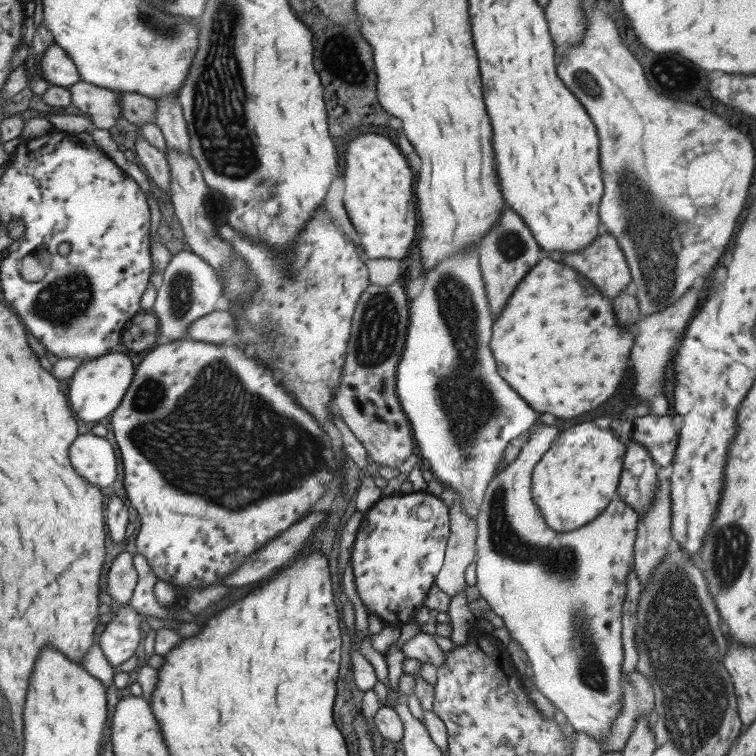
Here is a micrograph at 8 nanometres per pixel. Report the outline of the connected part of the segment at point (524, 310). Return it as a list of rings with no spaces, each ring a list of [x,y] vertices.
[[[547,257],[541,259],[521,280],[507,302],[494,316],[489,348],[495,358],[499,376],[537,412],[555,414],[559,418],[573,418],[595,410],[619,386],[625,376],[629,350],[633,346],[633,332],[621,328],[611,310],[611,300],[605,298],[589,279],[563,263]]]

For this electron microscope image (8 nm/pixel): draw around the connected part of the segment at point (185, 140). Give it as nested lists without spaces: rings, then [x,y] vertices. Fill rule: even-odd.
[[[175,97],[153,99],[156,116],[153,122],[160,128],[167,149],[173,152],[190,151],[189,136]]]

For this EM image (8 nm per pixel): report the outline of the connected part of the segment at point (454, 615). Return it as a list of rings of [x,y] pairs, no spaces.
[[[458,591],[450,598],[447,606],[447,617],[450,619],[452,631],[446,643],[463,645],[471,629],[471,624],[475,621],[474,616],[469,612],[465,593]]]

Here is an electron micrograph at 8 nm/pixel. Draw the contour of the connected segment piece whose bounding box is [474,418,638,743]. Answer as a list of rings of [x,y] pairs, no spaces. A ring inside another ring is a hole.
[[[541,418],[535,419],[535,422],[527,430],[527,440],[521,449],[519,449],[519,455],[508,464],[501,466],[497,474],[493,475],[493,479],[489,480],[489,486],[485,487],[485,495],[483,495],[483,501],[481,501],[481,507],[477,511],[477,517],[475,517],[476,524],[476,557],[475,557],[475,586],[479,589],[479,595],[489,605],[490,610],[503,622],[505,629],[509,633],[511,639],[515,640],[519,645],[520,650],[525,652],[527,656],[526,665],[528,667],[528,674],[532,676],[534,686],[541,695],[545,696],[547,700],[557,708],[568,724],[574,728],[576,732],[583,732],[587,736],[591,736],[595,742],[599,743],[599,738],[603,740],[609,730],[611,730],[611,724],[615,722],[617,714],[621,712],[621,695],[622,686],[620,685],[620,673],[623,660],[622,649],[622,623],[621,614],[623,600],[627,591],[626,577],[632,568],[634,563],[634,551],[633,542],[635,542],[635,526],[637,526],[638,514],[628,504],[625,504],[619,498],[613,498],[613,502],[595,518],[587,524],[580,526],[572,531],[566,533],[553,532],[551,528],[547,528],[543,517],[537,509],[537,505],[533,503],[531,499],[531,473],[535,463],[541,458],[541,455],[549,446],[551,442],[555,440],[557,436],[557,430],[551,428],[551,425],[544,424]]]

